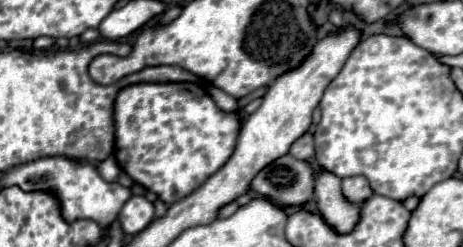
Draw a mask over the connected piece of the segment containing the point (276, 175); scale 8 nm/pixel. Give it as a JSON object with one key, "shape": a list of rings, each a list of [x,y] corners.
{"shape":[[[292,155],[276,159],[252,181],[252,189],[260,193],[260,197],[284,209],[312,201],[312,185],[316,185],[316,169],[308,161],[300,161]]]}

